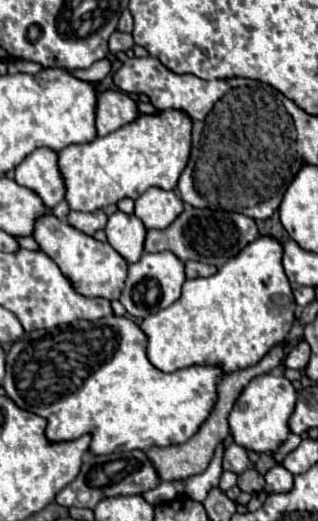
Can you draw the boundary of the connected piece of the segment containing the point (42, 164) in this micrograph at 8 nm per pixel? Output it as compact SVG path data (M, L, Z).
M40 147L38 151L30 153L18 167L16 167L16 183L22 187L30 187L30 191L34 191L42 203L46 203L46 209L52 211L62 199L64 199L64 179L60 175L58 169L58 155L52 149Z

